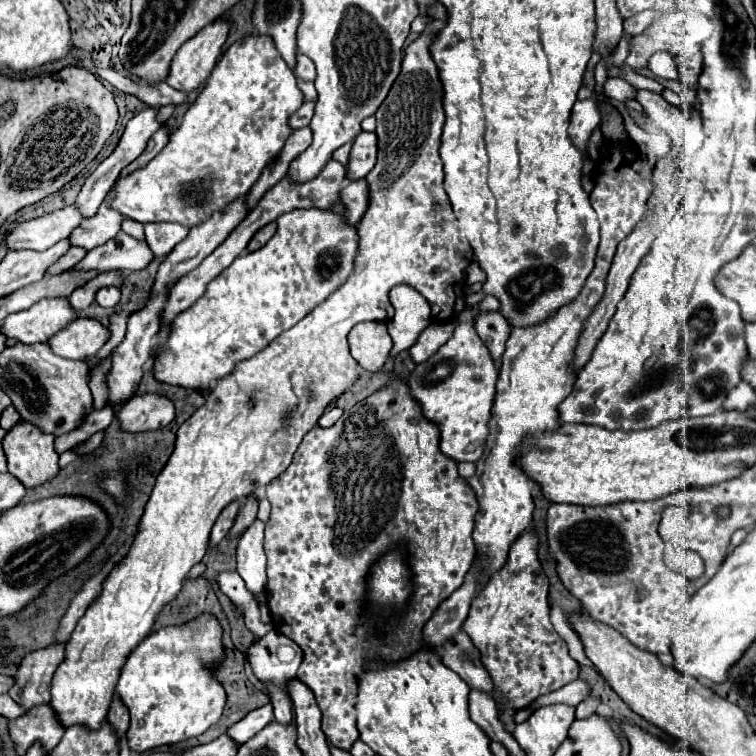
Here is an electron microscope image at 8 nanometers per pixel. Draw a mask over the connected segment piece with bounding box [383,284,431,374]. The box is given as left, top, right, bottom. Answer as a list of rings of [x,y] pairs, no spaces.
[[[399,284],[389,292],[389,300],[395,308],[393,320],[387,324],[387,332],[393,340],[388,362],[383,367],[387,374],[394,372],[395,356],[407,348],[411,348],[419,336],[419,332],[431,320],[429,302],[411,286]]]

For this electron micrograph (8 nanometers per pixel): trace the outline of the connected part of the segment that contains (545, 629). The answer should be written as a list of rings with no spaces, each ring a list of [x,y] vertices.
[[[533,530],[515,540],[507,564],[491,576],[487,586],[473,598],[463,622],[463,632],[481,652],[481,662],[495,684],[497,714],[505,708],[527,708],[533,700],[549,694],[579,676],[579,664],[569,656],[567,644],[549,622],[549,582],[537,558]]]

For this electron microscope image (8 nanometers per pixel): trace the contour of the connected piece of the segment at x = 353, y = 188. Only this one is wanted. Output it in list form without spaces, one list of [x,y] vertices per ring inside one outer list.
[[[365,180],[347,182],[339,192],[339,200],[343,200],[341,204],[345,206],[345,212],[343,212],[345,222],[357,224],[363,212],[367,210],[367,182]]]

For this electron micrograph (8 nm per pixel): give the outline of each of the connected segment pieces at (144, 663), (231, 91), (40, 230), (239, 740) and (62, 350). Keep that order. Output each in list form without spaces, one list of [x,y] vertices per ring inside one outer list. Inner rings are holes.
[[[209,614],[183,628],[161,628],[129,654],[115,692],[131,716],[127,730],[131,750],[147,752],[165,744],[185,742],[203,734],[221,718],[225,690],[213,676],[213,664],[221,658],[221,626]]]
[[[245,36],[221,56],[203,92],[195,104],[189,106],[179,128],[171,134],[169,144],[147,166],[117,180],[115,198],[109,202],[109,208],[115,208],[125,218],[141,224],[179,222],[191,228],[207,220],[213,212],[223,210],[237,196],[247,194],[267,162],[279,156],[287,134],[291,134],[291,128],[287,128],[287,116],[301,108],[301,104],[295,74],[287,68],[279,52],[275,52],[275,44],[271,44],[265,36]]]
[[[75,206],[45,214],[41,218],[17,224],[5,238],[7,250],[45,250],[67,238],[79,226],[79,212]]]
[[[271,704],[261,706],[259,710],[249,712],[245,718],[241,718],[237,724],[233,724],[227,730],[227,736],[235,742],[235,746],[243,746],[251,736],[255,736],[255,732],[263,730],[263,726],[267,726],[273,720],[271,716]]]
[[[75,318],[47,340],[51,352],[71,360],[87,360],[95,356],[105,342],[107,326],[93,318]]]

